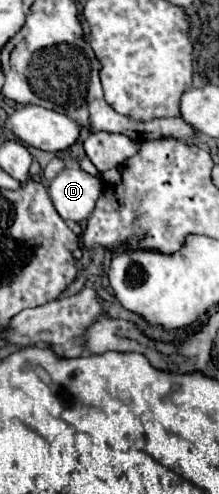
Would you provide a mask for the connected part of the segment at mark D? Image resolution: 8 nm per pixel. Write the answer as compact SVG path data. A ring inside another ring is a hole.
M66 167L50 181L50 199L64 221L82 223L102 193L102 181L82 169Z

